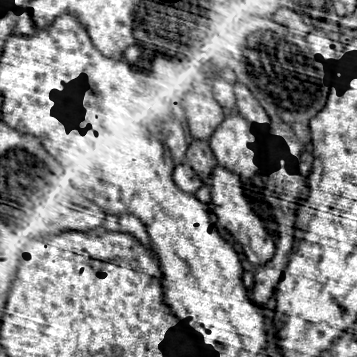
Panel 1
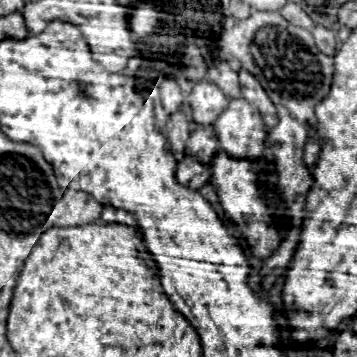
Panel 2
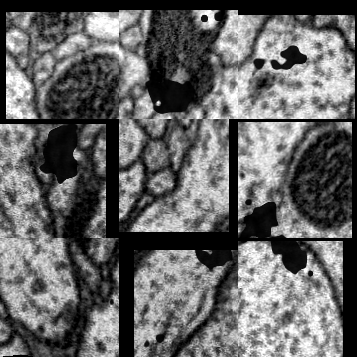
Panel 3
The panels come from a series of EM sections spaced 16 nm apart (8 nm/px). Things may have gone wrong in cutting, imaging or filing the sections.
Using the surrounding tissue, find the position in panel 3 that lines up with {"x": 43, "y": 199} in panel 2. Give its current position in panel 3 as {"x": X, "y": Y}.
{"x": 304, "y": 185}

